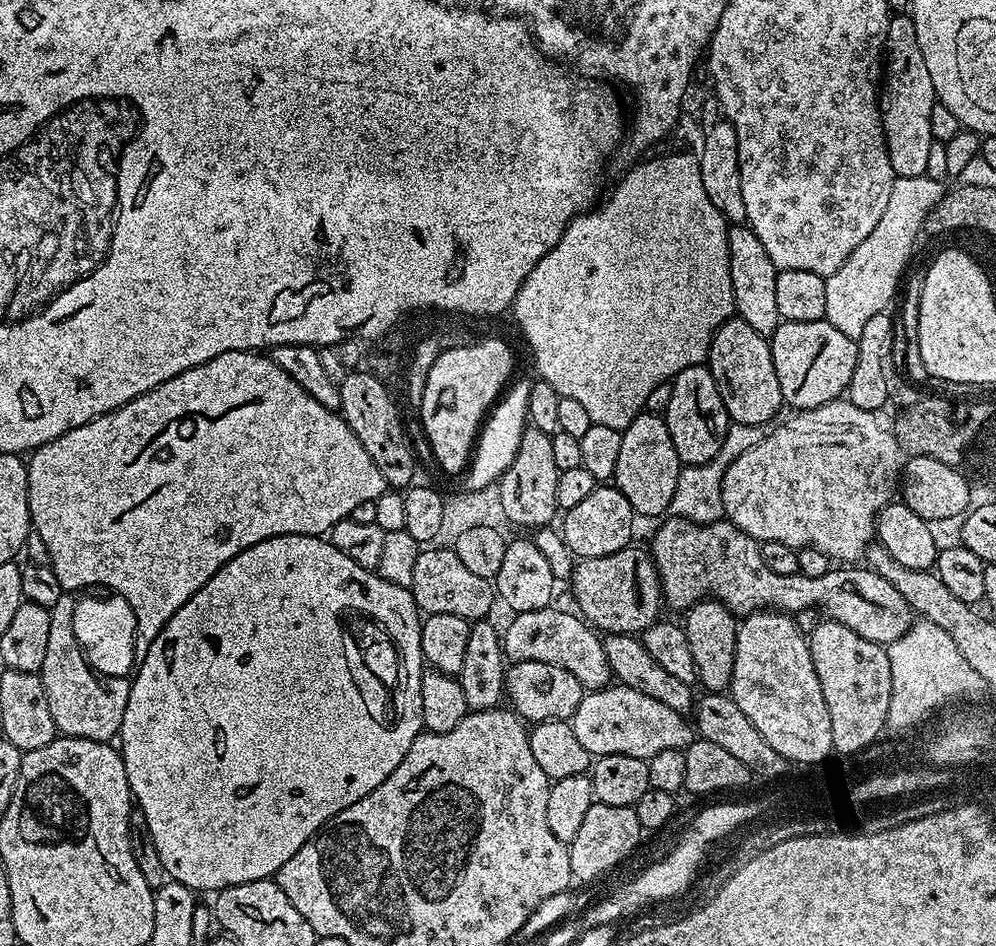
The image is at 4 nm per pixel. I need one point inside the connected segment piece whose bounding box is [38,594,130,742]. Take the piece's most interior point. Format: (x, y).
(83, 704)

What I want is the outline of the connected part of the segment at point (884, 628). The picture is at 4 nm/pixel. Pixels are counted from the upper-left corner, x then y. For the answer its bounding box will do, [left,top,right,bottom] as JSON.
[650,518,914,646]

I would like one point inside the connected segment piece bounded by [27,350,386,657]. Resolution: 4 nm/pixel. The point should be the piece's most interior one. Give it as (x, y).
(151, 499)

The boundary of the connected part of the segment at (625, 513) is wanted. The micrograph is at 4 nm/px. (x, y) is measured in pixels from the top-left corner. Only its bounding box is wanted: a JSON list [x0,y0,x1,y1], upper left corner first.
[558,486,634,560]

